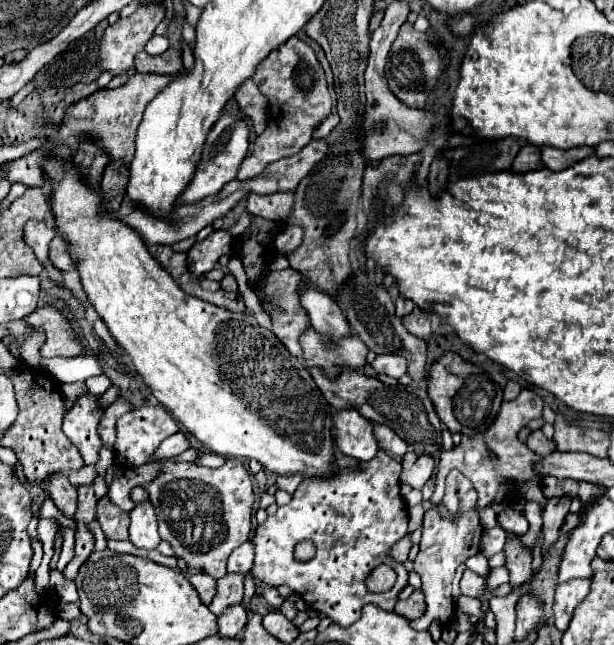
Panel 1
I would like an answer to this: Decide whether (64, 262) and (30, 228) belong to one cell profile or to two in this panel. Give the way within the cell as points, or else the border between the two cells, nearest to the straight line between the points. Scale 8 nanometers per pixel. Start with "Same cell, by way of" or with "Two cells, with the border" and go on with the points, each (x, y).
Two cells, with the border (57, 234), (52, 239), (52, 242), (49, 244), (48, 259), (50, 260), (50, 263), (54, 267), (56, 267), (56, 269), (59, 269), (63, 272)

